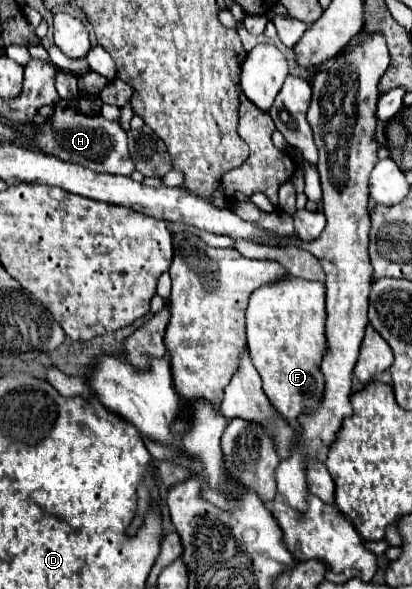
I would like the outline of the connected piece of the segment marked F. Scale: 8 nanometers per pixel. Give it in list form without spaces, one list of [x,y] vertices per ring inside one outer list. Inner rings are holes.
[[[283,276],[273,284],[261,286],[249,298],[247,308],[247,348],[253,358],[253,366],[263,378],[263,390],[273,404],[273,408],[297,430],[297,416],[321,400],[323,374],[319,370],[321,356],[325,352],[325,286],[321,282],[311,282],[297,276]]]

